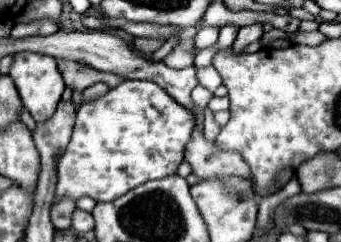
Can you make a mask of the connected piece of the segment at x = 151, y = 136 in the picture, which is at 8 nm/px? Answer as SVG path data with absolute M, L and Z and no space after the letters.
M126 80L120 86L108 90L104 96L82 102L76 112L72 138L64 154L58 158L56 198L52 204L58 204L64 196L72 200L90 196L96 202L108 202L148 180L176 174L176 168L184 158L184 148L190 140L192 128L194 116L190 114L190 110L180 106L172 96L150 80Z

